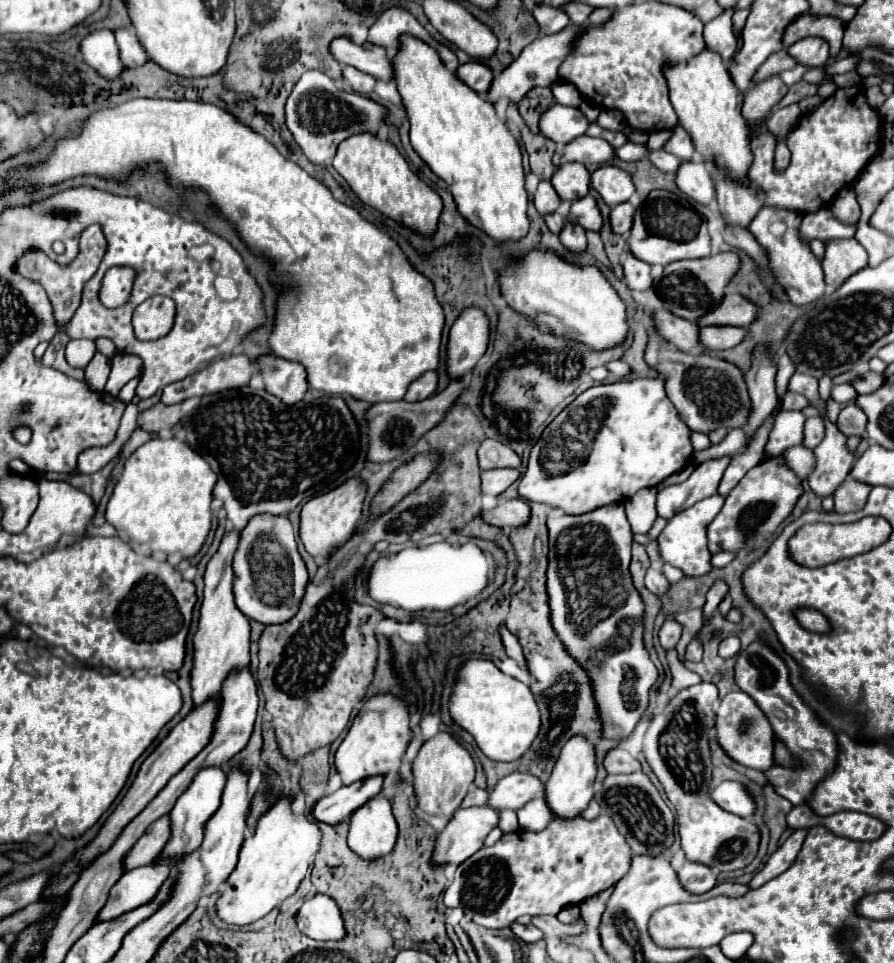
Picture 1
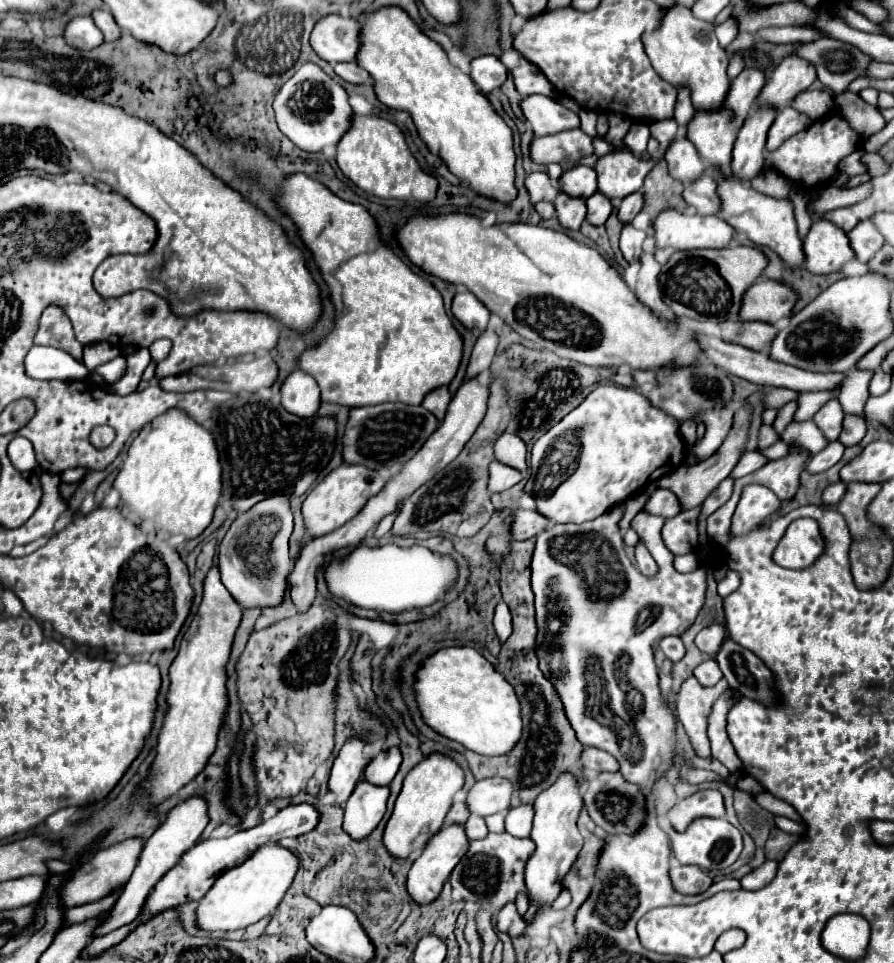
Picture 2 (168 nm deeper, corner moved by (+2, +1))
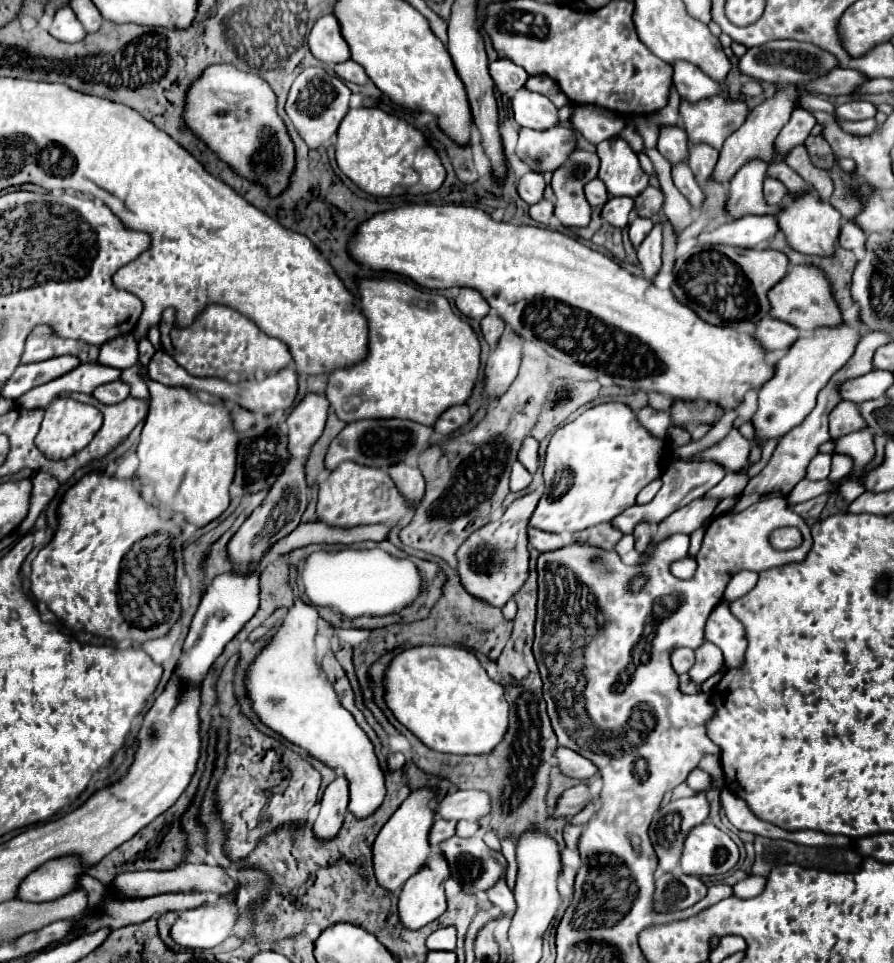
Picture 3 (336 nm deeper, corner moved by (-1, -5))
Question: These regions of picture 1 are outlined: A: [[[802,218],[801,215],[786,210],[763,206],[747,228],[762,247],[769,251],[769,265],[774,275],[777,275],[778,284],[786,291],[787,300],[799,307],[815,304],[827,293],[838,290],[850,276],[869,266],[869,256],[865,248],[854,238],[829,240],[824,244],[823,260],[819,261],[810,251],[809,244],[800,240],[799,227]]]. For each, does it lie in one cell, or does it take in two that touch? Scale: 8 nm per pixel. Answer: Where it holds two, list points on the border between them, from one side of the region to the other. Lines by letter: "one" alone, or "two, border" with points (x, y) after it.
A: two, border (821, 261), (820, 266), (827, 292)

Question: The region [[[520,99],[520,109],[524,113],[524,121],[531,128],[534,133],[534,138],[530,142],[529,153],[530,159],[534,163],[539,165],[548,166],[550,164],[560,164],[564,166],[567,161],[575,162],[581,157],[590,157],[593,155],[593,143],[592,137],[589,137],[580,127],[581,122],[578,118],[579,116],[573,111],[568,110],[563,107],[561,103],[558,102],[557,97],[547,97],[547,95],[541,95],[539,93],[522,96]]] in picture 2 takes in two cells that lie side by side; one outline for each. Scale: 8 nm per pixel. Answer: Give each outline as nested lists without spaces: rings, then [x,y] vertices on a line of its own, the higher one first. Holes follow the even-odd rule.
[[[539,93],[522,96],[520,109],[524,121],[531,128],[534,136],[544,136],[567,129],[577,129],[581,122],[573,111],[563,107],[557,97],[547,97]]]
[[[581,128],[567,129],[544,136],[535,136],[529,146],[530,159],[539,165],[548,166],[555,163],[564,166],[567,161],[575,162],[581,157],[593,155],[592,140],[592,137],[589,137]]]

